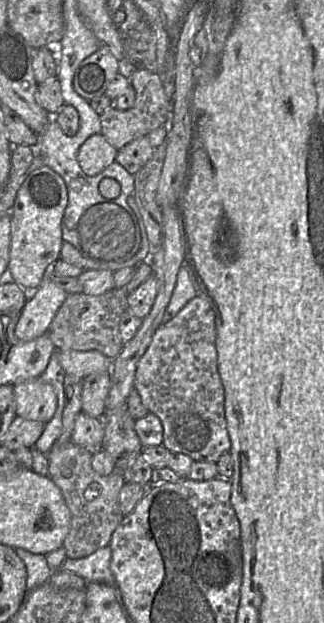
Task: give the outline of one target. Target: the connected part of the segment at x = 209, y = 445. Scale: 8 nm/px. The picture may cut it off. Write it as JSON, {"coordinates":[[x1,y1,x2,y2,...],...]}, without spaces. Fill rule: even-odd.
{"coordinates":[[197,295,176,316,155,331,137,364,134,388,148,411,160,419,163,426,162,446,171,453,187,455,197,462,217,463,224,453,230,451,224,387,217,367,215,313,207,299]]}

